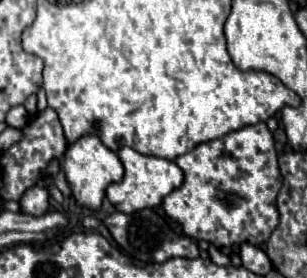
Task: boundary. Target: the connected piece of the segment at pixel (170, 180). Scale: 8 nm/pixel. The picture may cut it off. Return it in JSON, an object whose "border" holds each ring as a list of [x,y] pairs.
{"border":[[[123,146],[117,152],[117,156],[121,158],[121,162],[125,166],[125,174],[123,174],[121,182],[109,184],[107,198],[119,212],[133,214],[133,212],[143,210],[143,208],[155,208],[163,202],[163,198],[167,194],[171,194],[183,182],[183,170],[171,160],[157,158],[157,156],[145,156],[145,154],[139,154],[137,150],[133,150],[129,146]]]}

